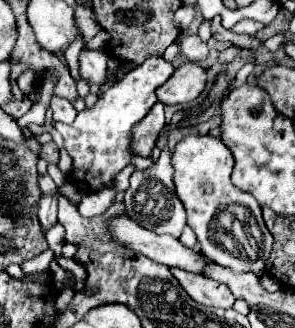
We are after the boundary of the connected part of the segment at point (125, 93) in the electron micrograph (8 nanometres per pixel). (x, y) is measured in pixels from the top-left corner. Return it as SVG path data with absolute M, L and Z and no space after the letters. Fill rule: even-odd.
M150 56L144 60L144 64L136 66L130 70L118 84L108 88L96 106L86 108L78 114L74 124L62 124L58 122L56 128L64 138L64 146L68 154L72 156L72 176L76 182L84 182L88 188L82 188L86 192L96 192L106 186L114 184L114 176L128 164L134 164L138 170L150 168L152 160L146 158L136 158L128 152L128 142L130 142L130 130L132 126L142 120L150 108L156 104L156 94L154 90L162 86L172 74L174 74L172 62L164 60L162 56ZM88 172L92 180L82 180L78 178L80 174Z

